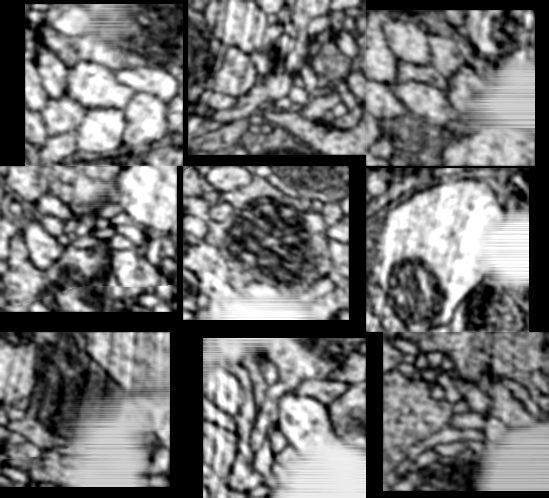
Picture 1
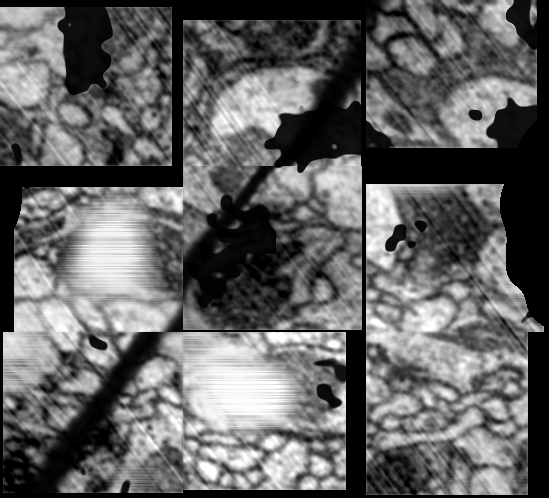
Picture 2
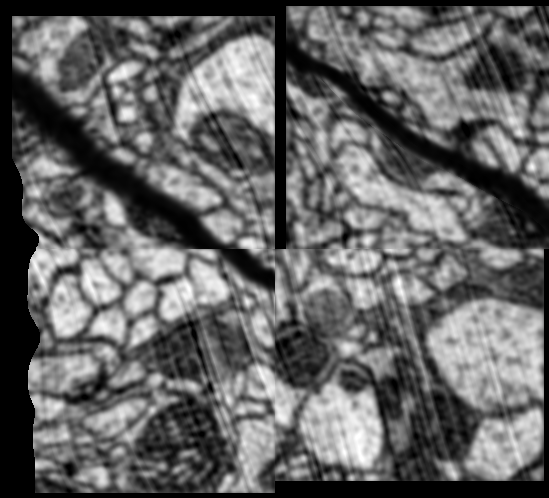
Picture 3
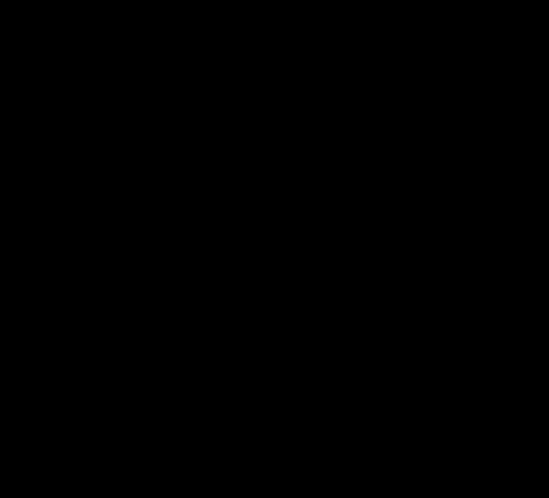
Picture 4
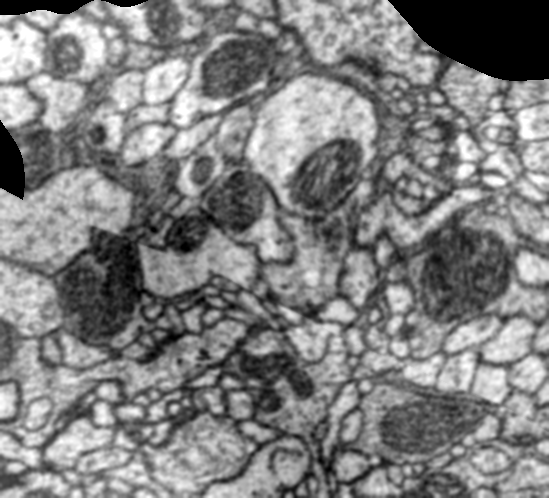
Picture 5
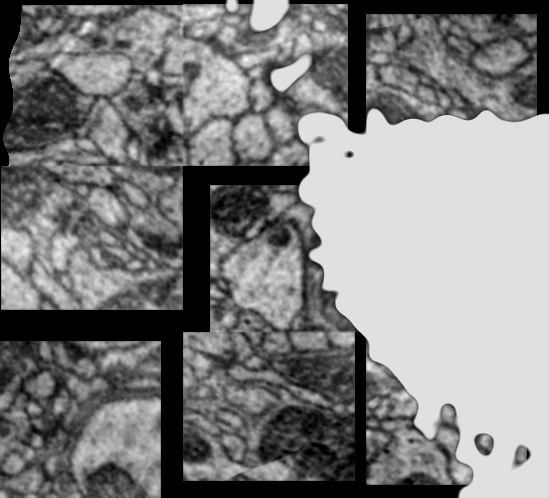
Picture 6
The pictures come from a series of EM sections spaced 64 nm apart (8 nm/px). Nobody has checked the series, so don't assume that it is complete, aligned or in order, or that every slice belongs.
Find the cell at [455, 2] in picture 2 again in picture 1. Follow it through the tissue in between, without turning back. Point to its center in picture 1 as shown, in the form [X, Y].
[495, 24]

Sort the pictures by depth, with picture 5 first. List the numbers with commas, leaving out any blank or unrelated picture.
5, 1, 3, 6, 2

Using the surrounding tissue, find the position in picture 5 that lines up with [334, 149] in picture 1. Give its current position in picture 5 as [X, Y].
[422, 232]

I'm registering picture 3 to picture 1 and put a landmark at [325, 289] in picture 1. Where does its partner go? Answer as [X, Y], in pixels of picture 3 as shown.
[232, 475]

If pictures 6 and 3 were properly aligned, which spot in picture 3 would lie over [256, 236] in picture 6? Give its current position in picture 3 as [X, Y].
[330, 381]

